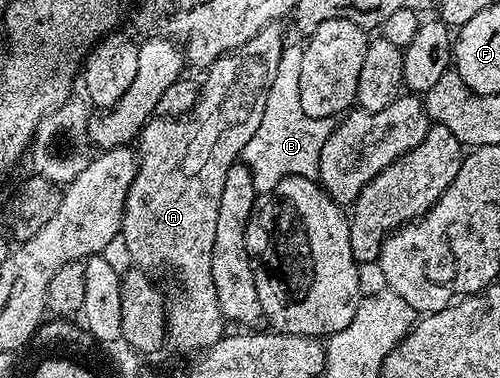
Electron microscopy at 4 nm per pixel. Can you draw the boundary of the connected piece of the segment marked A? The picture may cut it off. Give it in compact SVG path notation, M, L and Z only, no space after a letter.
M281 22L267 24L247 44L238 50L224 54L207 68L205 86L200 87L197 102L188 114L181 117L154 116L141 129L135 142L139 155L135 180L129 185L125 201L125 215L121 221L120 241L125 241L125 250L134 267L146 272L153 270L173 270L181 281L178 292L167 306L165 332L168 345L173 345L181 354L207 350L222 338L227 326L221 317L219 300L215 296L215 284L211 280L211 248L215 244L215 219L219 216L219 199L223 193L223 179L227 168L241 158L243 148L259 120L263 120L263 108L269 99L269 91L275 82L275 68L283 56L287 39Z

